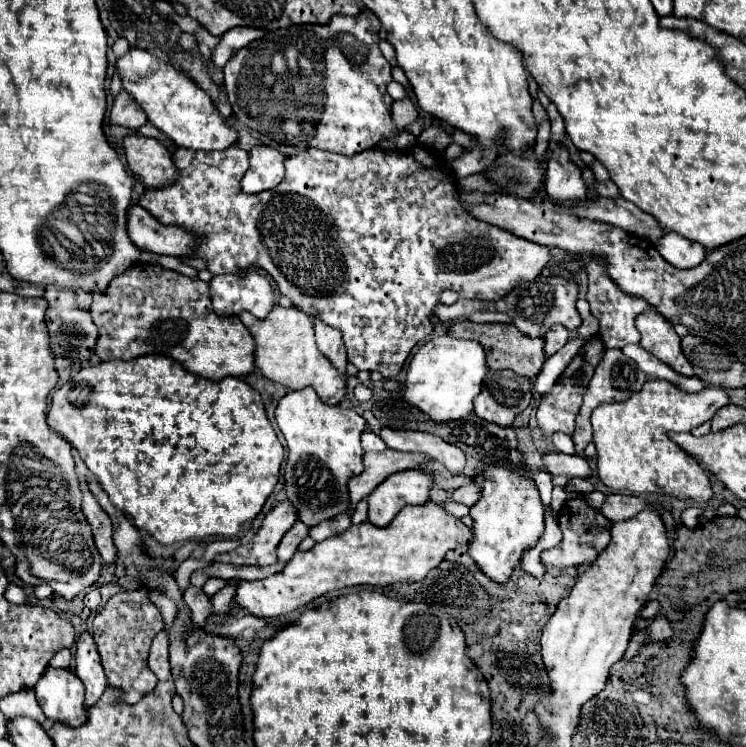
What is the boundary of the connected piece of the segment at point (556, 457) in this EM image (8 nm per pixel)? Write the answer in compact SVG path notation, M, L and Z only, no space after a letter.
M547 453L543 455L543 467L551 475L563 475L567 479L579 477L589 479L589 461L579 455L565 455L565 453Z

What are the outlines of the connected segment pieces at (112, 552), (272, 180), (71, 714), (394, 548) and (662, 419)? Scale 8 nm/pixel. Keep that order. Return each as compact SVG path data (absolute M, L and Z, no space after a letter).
M81 481L81 491L83 491L83 513L93 529L95 545L103 557L103 563L113 565L117 561L117 547L113 543L113 523L109 515L99 507L97 499L91 495L85 481Z
M253 147L249 153L251 167L241 181L241 189L245 193L261 193L277 187L283 181L283 161L285 157L271 147Z
M49 667L35 685L37 703L51 721L81 727L87 721L85 687L69 669Z
M429 499L423 507L403 507L387 527L375 527L371 523L351 525L347 531L317 543L309 551L297 551L283 573L261 581L241 581L235 601L257 617L279 617L333 589L421 581L445 559L447 551L469 543L471 537L473 533L461 519L447 513L441 503Z
M653 379L623 403L599 405L591 415L599 481L617 491L657 493L681 501L709 501L713 495L709 473L691 455L677 447L667 433L675 429L691 431L709 421L715 411L727 403L729 397L722 388L685 393L665 379Z

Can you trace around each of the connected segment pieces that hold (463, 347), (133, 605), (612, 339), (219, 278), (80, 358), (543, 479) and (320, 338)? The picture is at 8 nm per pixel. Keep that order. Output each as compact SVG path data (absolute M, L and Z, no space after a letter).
M445 333L423 343L423 347L413 355L401 395L405 403L417 407L429 421L451 423L473 413L473 399L481 391L485 375L487 363L483 347L475 341L453 339Z
M145 583L135 591L121 591L113 595L93 619L93 639L99 647L99 655L103 661L103 669L109 677L109 685L121 689L121 701L129 705L137 703L157 685L157 677L147 667L147 657L153 637L165 627L165 623L161 611L149 597L151 589L155 587Z
M591 259L586 266L588 274L587 301L591 307L591 313L599 319L599 333L605 343L605 349L611 347L623 347L627 343L639 343L639 331L635 327L635 317L645 313L649 309L649 303L645 299L633 299L625 295L605 273L605 265L599 263L599 259Z
M247 271L245 277L215 275L211 279L211 297L215 313L227 317L249 311L257 319L267 319L275 305L271 281L257 271Z
M53 285L45 287L45 295L43 295L49 303L47 313L45 313L45 323L47 323L47 333L49 333L49 343L51 343L51 353L55 357L69 357L73 363L87 363L91 359L91 355L95 353L95 343L99 337L97 327L93 325L89 315L89 307L91 307L91 293L77 289L63 289L57 291Z
M535 471L535 485L541 493L541 501L545 505L545 509L549 507L551 509L551 489L553 489L553 483L551 483L551 475L547 471Z
M313 321L313 323L315 323L315 339L317 339L319 351L321 351L341 373L345 373L347 355L345 355L345 347L343 347L343 339L341 339L339 331L335 331L333 327L327 327L325 323L319 323L319 321Z

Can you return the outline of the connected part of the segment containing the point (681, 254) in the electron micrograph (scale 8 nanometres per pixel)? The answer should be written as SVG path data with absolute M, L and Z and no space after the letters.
M665 233L655 243L655 247L663 255L663 259L667 259L667 263L679 269L697 267L705 259L705 247L681 237L679 233Z

